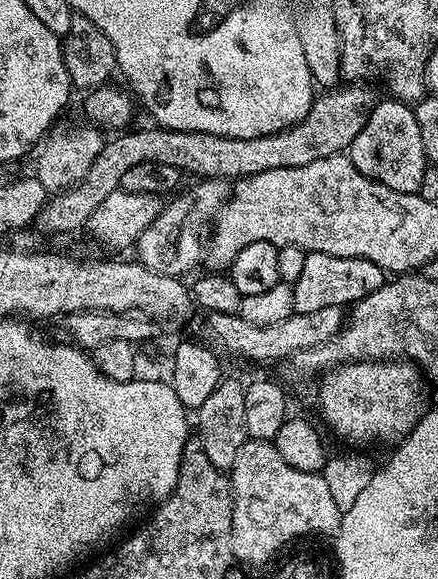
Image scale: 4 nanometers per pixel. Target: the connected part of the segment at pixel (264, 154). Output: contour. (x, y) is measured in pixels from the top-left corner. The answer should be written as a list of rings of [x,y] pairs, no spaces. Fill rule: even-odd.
[[[346,84],[341,88],[327,89],[315,97],[310,111],[295,126],[289,126],[288,129],[275,134],[261,134],[255,138],[233,138],[165,128],[131,129],[129,132],[119,133],[107,141],[84,181],[65,192],[47,197],[46,203],[38,213],[36,226],[46,234],[70,234],[78,229],[81,231],[92,212],[96,212],[98,205],[106,197],[112,196],[112,192],[120,189],[124,172],[128,172],[135,164],[172,164],[172,168],[180,172],[186,173],[187,170],[188,173],[195,174],[195,179],[198,180],[241,180],[250,178],[253,174],[268,172],[272,168],[296,168],[312,164],[312,160],[324,160],[333,154],[349,151],[352,140],[356,140],[360,128],[368,124],[368,116],[374,110],[376,101],[376,95],[362,86],[365,85]]]

